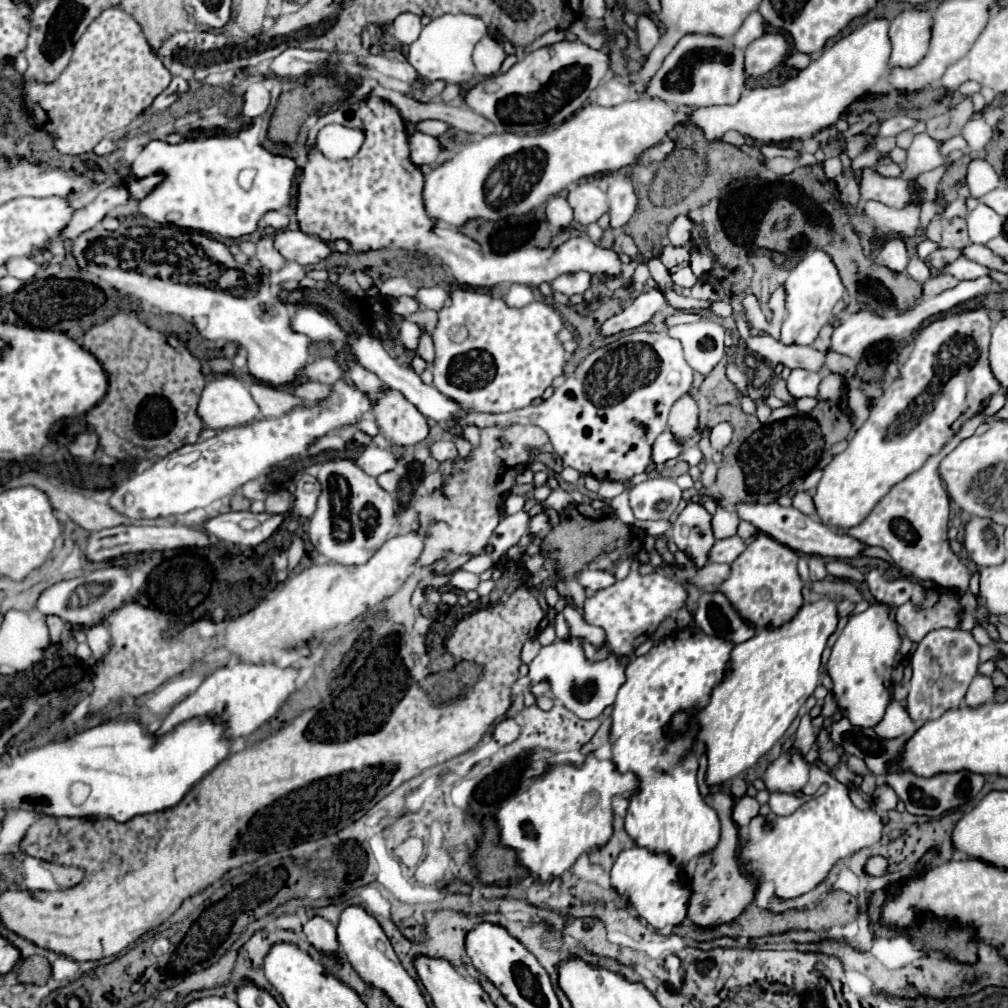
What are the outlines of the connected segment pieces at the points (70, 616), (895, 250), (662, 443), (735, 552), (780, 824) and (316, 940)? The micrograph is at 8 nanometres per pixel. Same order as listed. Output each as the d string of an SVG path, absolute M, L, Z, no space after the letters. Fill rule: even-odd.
M108 566L108 568L88 572L84 576L78 576L74 580L54 584L38 598L36 610L42 616L56 614L70 626L80 624L90 628L94 624L100 624L100 620L104 620L110 612L120 608L126 602L128 594L130 594L130 570L120 566Z
M894 236L890 240L880 240L880 250L876 250L876 260L894 272L902 272L908 264L908 250L904 238Z
M664 430L652 444L652 462L660 466L672 458L680 458L684 452L686 452L684 442L674 440L674 434L670 430Z
M730 536L730 538L718 540L712 548L710 562L728 562L728 564L732 564L744 550L746 550L746 542L740 536Z
M812 764L810 772L824 776L824 794L810 796L790 816L758 814L750 822L750 842L746 848L742 848L746 870L750 870L760 880L772 880L776 884L776 896L780 898L796 898L810 892L826 878L830 868L840 858L878 844L884 830L880 814L872 808L858 810L850 800L850 788L836 780L828 766Z
M312 916L304 926L302 932L306 934L308 942L316 946L318 950L324 952L336 952L338 942L336 942L336 928L322 916Z

